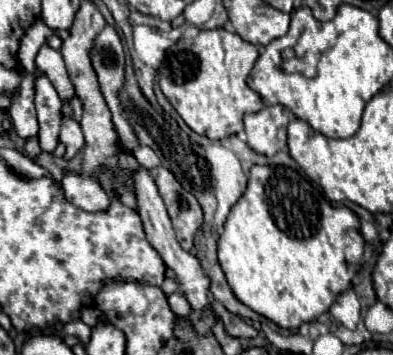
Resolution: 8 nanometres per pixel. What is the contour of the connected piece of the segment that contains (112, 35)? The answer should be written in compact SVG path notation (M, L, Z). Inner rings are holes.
M111 26L103 28L103 32L95 40L91 60L93 60L93 68L99 76L101 92L111 108L113 124L117 126L119 140L123 142L125 150L131 152L131 148L135 148L135 144L137 144L137 138L135 138L133 128L129 126L129 122L125 118L125 112L123 112L119 96L117 96L119 88L123 86L125 52L123 52L123 44L121 44L121 38L115 32L115 28L111 28Z

